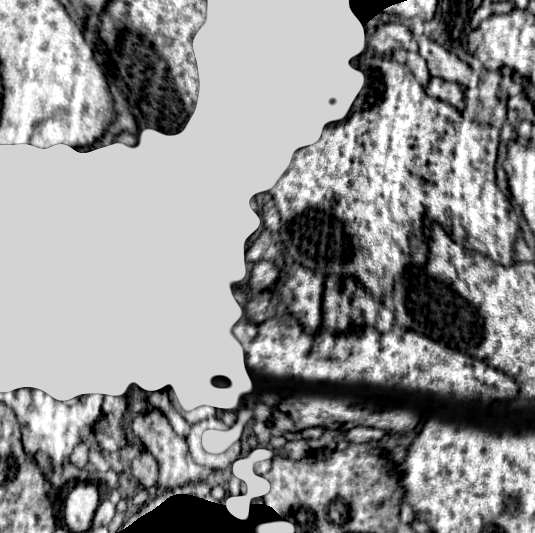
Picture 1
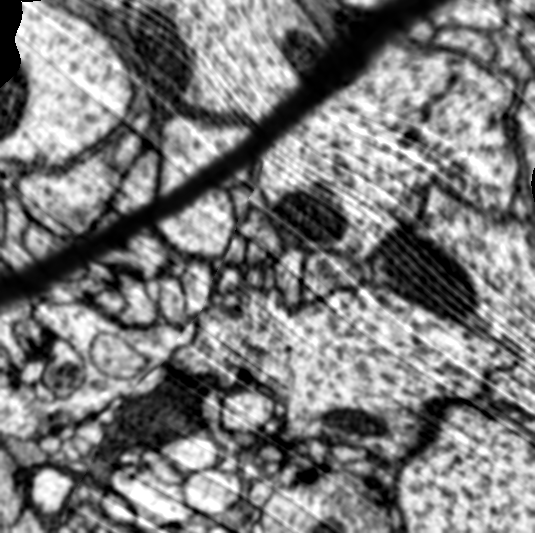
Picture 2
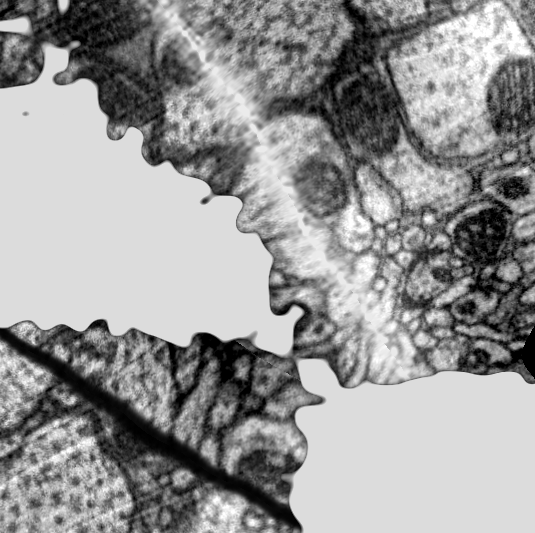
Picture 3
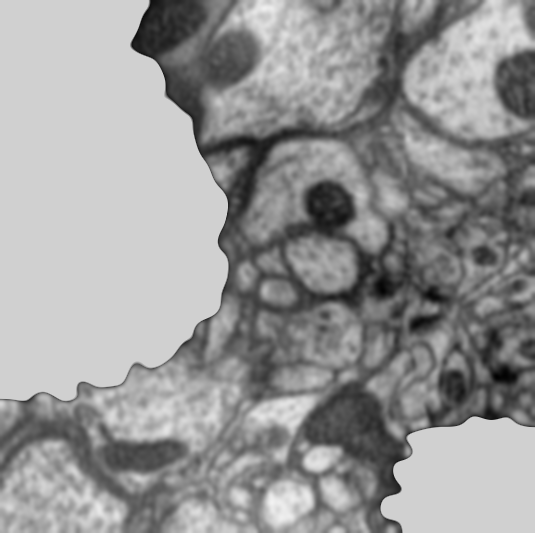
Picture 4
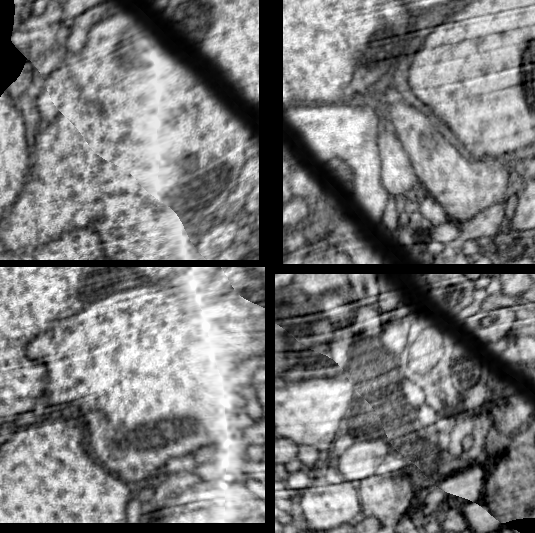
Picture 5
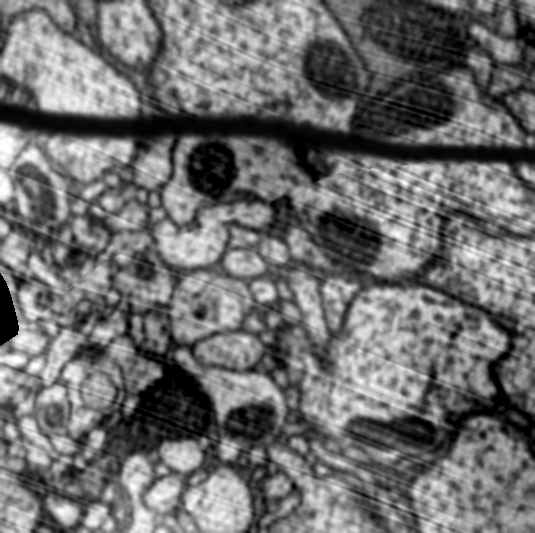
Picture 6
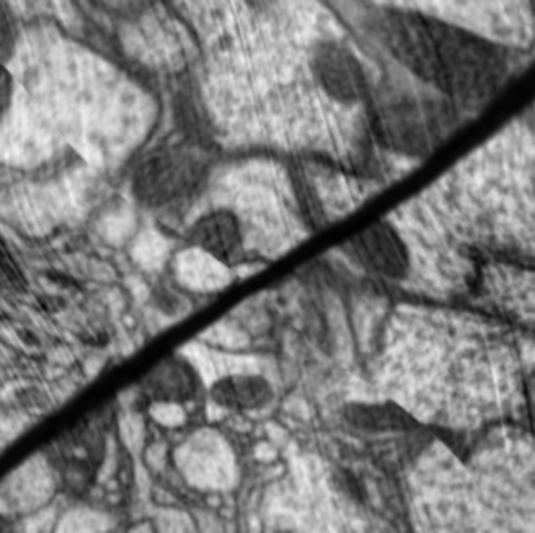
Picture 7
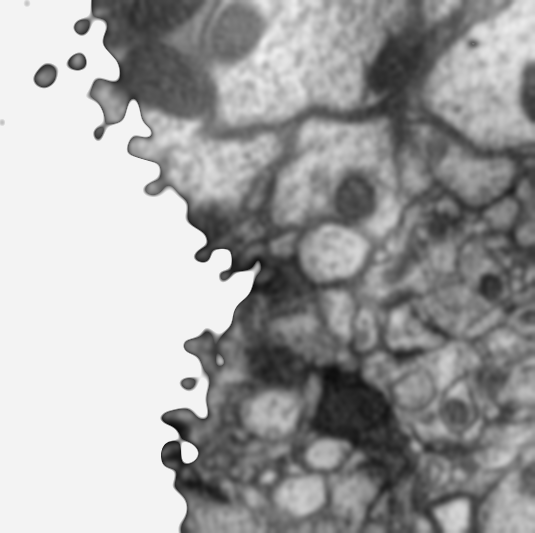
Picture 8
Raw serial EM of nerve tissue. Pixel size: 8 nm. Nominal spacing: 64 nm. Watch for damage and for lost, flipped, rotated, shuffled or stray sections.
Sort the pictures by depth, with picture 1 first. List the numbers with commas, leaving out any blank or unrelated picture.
1, 2, 8, 5, 4, 6, 7, 3

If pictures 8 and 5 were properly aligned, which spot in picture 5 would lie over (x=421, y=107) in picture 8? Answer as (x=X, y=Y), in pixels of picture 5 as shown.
(x=413, y=90)

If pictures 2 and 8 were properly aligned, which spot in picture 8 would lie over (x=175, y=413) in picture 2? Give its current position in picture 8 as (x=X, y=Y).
(x=342, y=408)

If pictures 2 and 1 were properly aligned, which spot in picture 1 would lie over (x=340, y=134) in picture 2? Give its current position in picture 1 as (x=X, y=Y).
(x=358, y=154)

